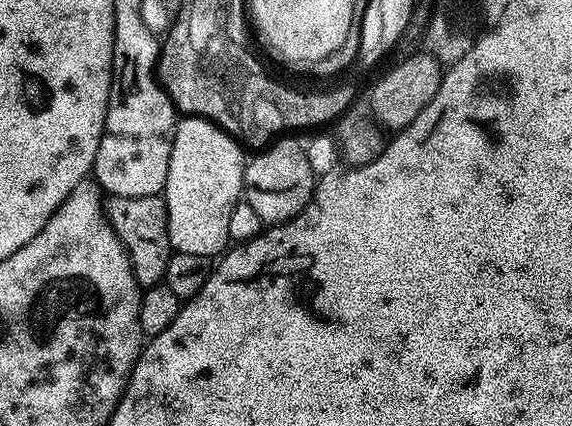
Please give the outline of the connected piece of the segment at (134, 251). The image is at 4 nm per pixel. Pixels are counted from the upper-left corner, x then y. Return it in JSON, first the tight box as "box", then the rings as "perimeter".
{"box":[105,195,173,289],"perimeter":[[[111,195],[105,199],[105,216],[109,219],[113,231],[125,246],[137,284],[142,289],[158,286],[167,273],[167,261],[173,254],[173,246],[169,240],[169,218],[167,205],[161,195],[151,197],[119,197]]]}

